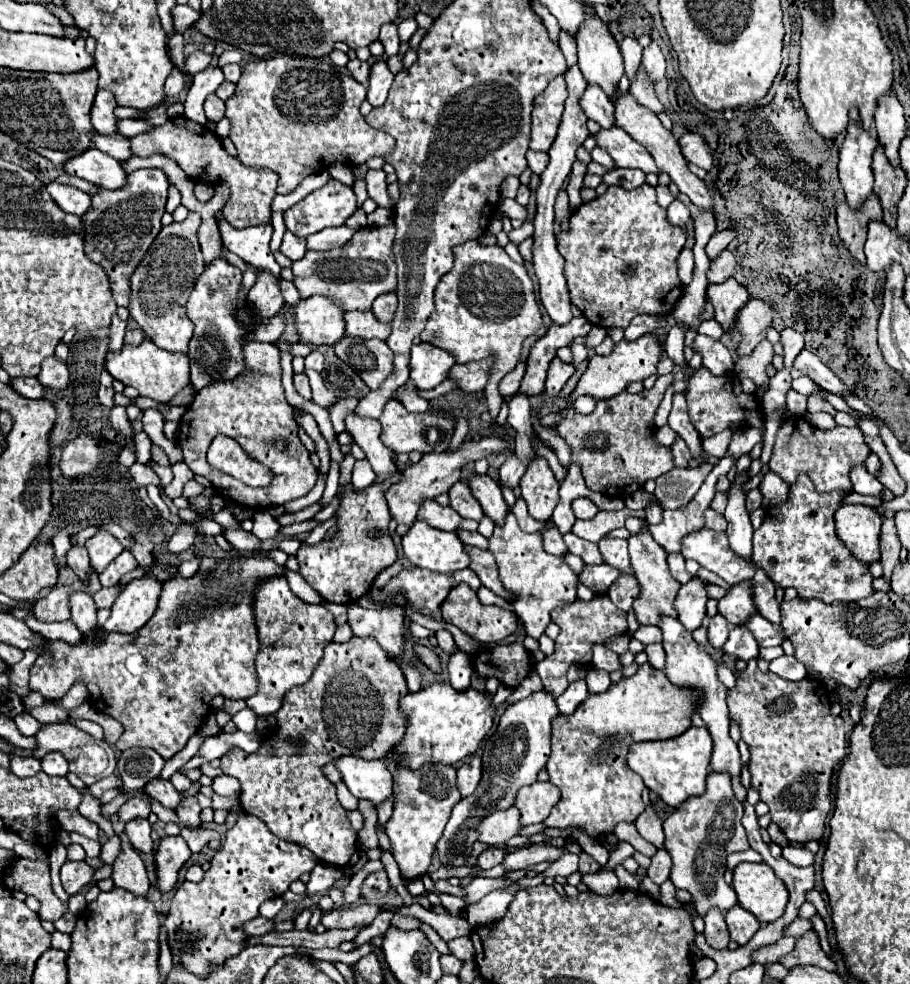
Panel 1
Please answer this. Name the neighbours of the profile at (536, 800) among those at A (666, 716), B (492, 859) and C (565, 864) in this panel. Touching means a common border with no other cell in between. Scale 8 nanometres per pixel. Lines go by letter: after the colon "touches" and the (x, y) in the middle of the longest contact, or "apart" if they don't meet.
A: touches (558, 800)
B: apart
C: apart

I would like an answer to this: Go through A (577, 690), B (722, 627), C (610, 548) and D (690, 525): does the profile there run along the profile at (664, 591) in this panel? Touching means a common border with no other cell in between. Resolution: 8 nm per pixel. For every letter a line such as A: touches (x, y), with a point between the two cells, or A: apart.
A: apart
B: apart
C: touches (628, 554)
D: touches (652, 537)

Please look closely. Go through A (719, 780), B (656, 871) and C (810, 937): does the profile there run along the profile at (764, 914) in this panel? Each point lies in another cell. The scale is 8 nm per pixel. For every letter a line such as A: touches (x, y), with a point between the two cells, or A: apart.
A: touches (735, 894)
B: apart
C: apart

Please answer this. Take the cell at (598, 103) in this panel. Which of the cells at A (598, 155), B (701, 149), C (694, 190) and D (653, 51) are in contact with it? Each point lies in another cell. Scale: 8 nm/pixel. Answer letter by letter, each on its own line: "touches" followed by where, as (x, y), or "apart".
A: apart
B: apart
C: touches (614, 115)
D: apart

